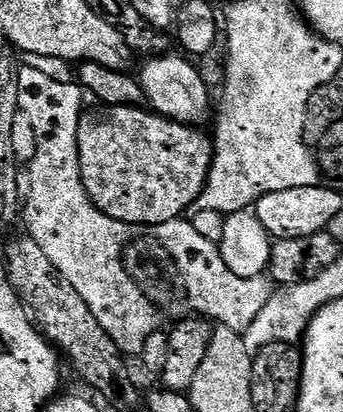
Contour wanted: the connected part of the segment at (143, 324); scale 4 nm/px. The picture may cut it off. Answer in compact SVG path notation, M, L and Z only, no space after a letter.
M41 55L23 56L18 73L18 101L21 112L33 122L36 149L27 164L29 183L26 183L26 194L22 199L22 223L24 219L27 234L44 250L46 257L50 257L54 269L62 273L62 277L74 285L74 293L90 305L90 313L98 317L98 325L106 329L114 345L129 357L140 357L144 354L145 341L158 327L157 304L151 299L140 299L136 287L132 287L132 283L124 279L124 271L120 271L120 239L124 239L124 223L95 207L84 187L78 157L78 125L86 107L84 99L86 92L80 86L77 72L65 60Z

